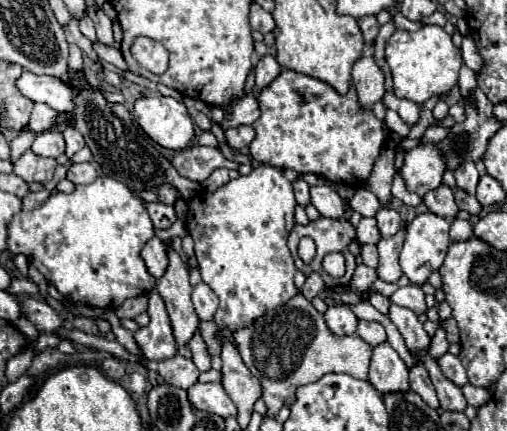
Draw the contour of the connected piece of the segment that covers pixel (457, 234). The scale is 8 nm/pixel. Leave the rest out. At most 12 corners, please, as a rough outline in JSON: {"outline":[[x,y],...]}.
{"outline":[[455,219],[451,223],[451,241],[473,237],[471,223]]}

